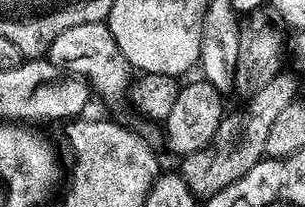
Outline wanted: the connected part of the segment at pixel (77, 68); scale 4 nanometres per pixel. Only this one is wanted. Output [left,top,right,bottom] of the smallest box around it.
[48,23,132,104]

